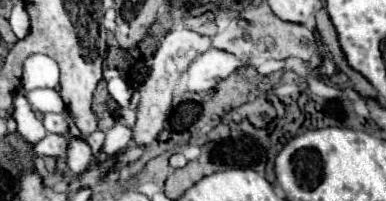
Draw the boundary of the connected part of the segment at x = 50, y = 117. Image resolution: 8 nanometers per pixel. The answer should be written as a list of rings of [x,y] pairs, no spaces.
[[[45,113],[45,115],[43,115],[43,125],[45,125],[45,129],[51,131],[51,133],[67,133],[67,123],[65,123],[65,117],[63,117],[63,115]]]

